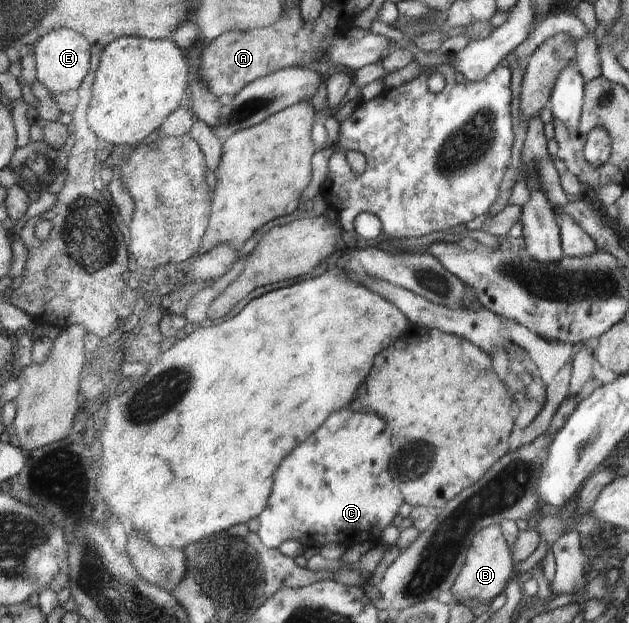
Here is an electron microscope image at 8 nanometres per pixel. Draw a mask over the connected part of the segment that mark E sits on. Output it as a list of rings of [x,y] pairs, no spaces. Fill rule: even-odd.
[[[60,28],[48,32],[39,42],[34,44],[36,79],[42,82],[53,96],[77,91],[89,74],[89,64],[92,64],[89,62],[92,60],[89,43],[81,33],[71,29]]]

